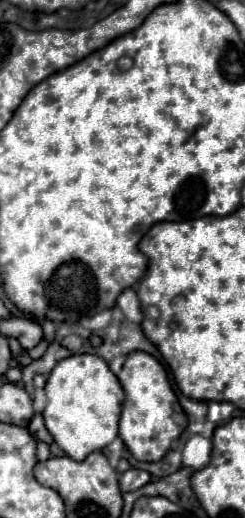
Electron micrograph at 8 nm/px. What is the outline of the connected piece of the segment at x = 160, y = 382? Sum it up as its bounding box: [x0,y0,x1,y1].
[119,351,187,461]

